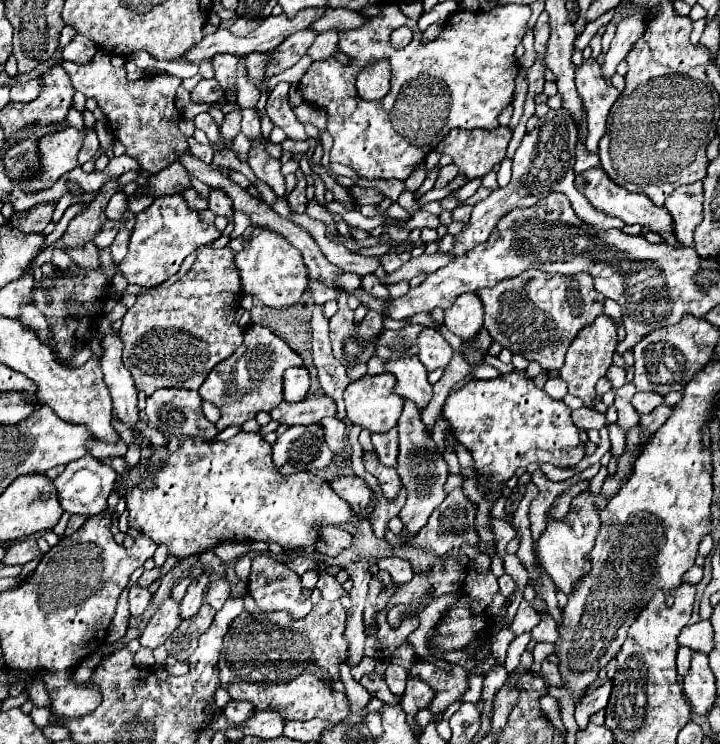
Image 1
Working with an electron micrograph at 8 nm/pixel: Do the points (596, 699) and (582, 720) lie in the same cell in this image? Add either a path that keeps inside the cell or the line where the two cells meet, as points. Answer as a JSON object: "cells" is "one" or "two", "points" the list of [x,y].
{"cells":"one","points":[[589,709]]}

